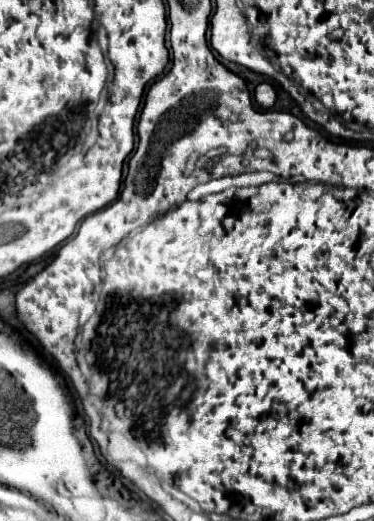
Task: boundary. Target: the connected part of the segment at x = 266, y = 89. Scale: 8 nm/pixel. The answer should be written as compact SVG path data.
M261 82L257 88L255 88L255 102L261 106L261 108L271 108L277 100L277 92L275 88L269 84L269 82Z

